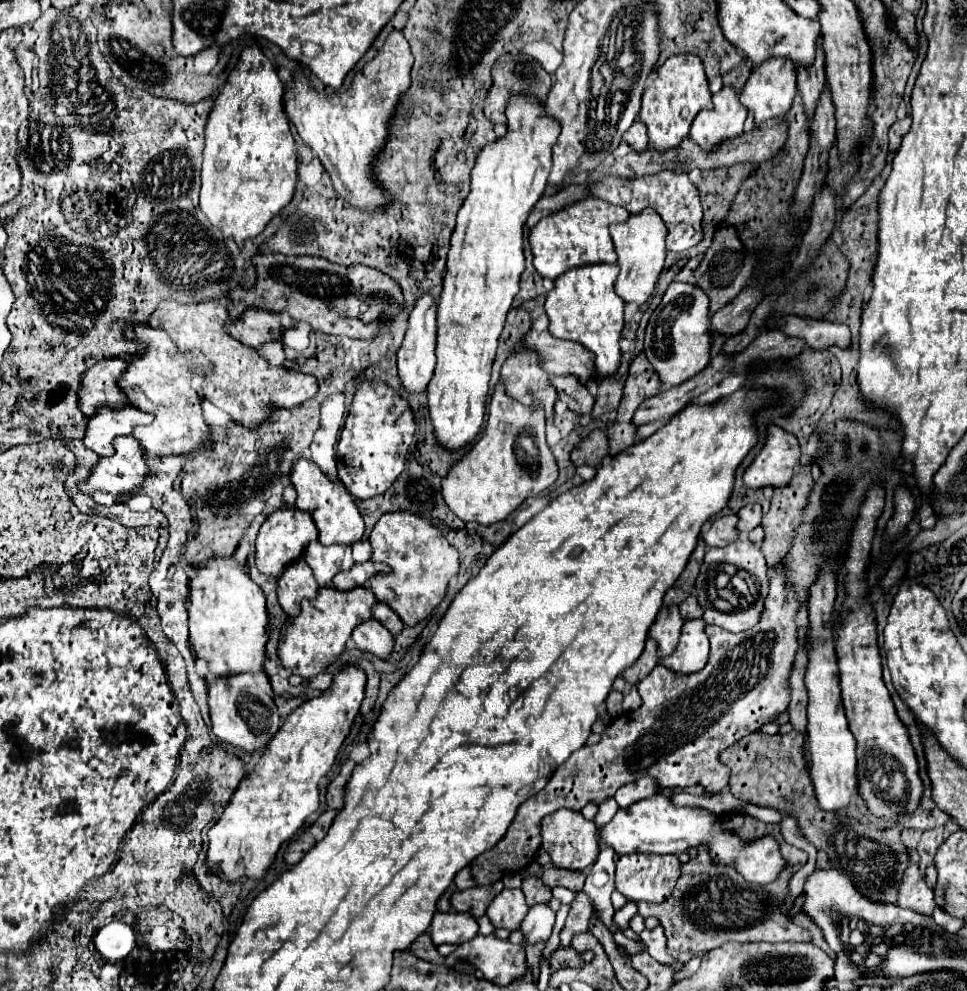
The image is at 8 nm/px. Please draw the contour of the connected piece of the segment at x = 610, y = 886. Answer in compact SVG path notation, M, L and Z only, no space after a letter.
M601 843L599 859L587 871L587 881L583 891L593 899L596 915L599 915L611 932L617 932L619 927L613 922L615 909L611 903L611 893L615 889L615 881L613 881L615 859L613 857L615 857L615 851L611 847L605 847L605 843Z

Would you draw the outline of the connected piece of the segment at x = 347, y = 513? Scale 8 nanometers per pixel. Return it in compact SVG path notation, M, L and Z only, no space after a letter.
M303 457L303 459L297 459L297 463L293 463L291 483L297 489L297 507L311 513L311 517L313 517L317 529L319 529L319 541L323 545L333 545L333 543L351 545L351 543L361 539L361 535L365 531L361 513L355 505L353 495L345 489L345 485L341 481L329 479L317 467L317 463Z

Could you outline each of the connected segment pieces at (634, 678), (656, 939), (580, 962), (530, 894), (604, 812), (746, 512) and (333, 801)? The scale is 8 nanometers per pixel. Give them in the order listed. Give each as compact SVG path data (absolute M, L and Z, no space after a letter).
M649 637L649 639L647 639L647 645L645 645L645 649L643 649L643 653L641 653L641 657L637 659L637 663L633 663L631 667L627 667L627 669L623 671L625 681L631 683L631 685L637 683L637 681L641 681L643 677L647 677L647 675L651 673L651 669L657 665L657 661L659 661L657 643Z
M657 927L657 929L653 929L653 931L645 929L645 931L641 931L639 937L641 937L643 943L647 945L647 953L649 953L653 959L657 959L657 961L663 963L663 965L673 967L675 971L681 971L681 969L683 969L683 963L681 963L681 961L675 961L675 959L667 953L667 949L665 949L665 935L663 935L663 929L661 929L661 927Z
M573 947L569 949L557 949L553 959L551 959L551 969L561 969L561 967L583 967L593 959L593 951L585 951L585 953L577 953Z
M533 875L533 877L527 877L523 879L523 885L521 885L523 893L525 893L525 899L527 899L527 905L533 907L533 905L539 905L539 903L547 903L551 899L551 887L547 887L539 875Z
M609 799L607 803L603 801L601 805L599 805L599 811L597 811L597 815L595 815L595 819L593 819L593 823L597 825L597 829L601 831L601 827L603 827L603 823L607 823L609 819L613 819L613 815L617 813L617 803L615 803L615 799Z
M749 503L737 513L737 517L739 517L737 531L739 533L749 533L751 529L755 529L761 523L761 505L759 503Z
M347 761L347 763L341 767L339 775L329 783L329 787L327 787L327 795L325 795L327 809L335 809L335 811L339 811L339 809L343 807L343 787L345 787L345 783L347 783L349 777L351 777L353 767L355 767L355 763Z

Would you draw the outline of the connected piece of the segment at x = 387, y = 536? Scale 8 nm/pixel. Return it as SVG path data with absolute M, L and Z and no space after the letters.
M409 511L385 513L373 527L369 543L373 547L371 559L387 563L391 569L391 573L377 573L369 579L375 597L395 609L401 621L409 627L429 617L431 611L443 601L449 579L459 573L457 549L435 525Z

